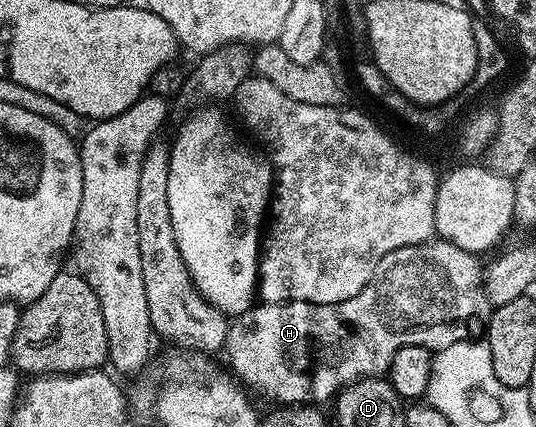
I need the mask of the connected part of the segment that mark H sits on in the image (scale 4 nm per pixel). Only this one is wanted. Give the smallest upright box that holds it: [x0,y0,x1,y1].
[224,239,494,406]

